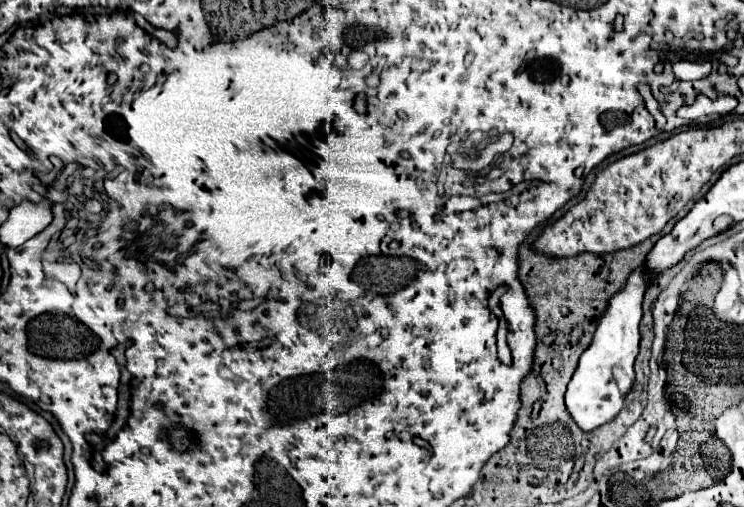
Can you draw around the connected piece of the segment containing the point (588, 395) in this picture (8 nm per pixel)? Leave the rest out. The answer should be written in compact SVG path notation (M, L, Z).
M639 266L633 270L627 278L625 288L621 288L607 304L607 310L599 316L597 320L597 330L595 336L589 344L589 348L581 354L579 366L567 386L565 394L565 404L573 420L583 428L583 430L593 430L609 420L613 420L619 410L623 408L623 394L619 392L617 384L613 382L611 368L615 364L623 366L623 370L629 374L629 378L635 376L633 372L633 362L639 352L639 322L641 322L641 304L645 290L649 286L649 274L645 266Z

